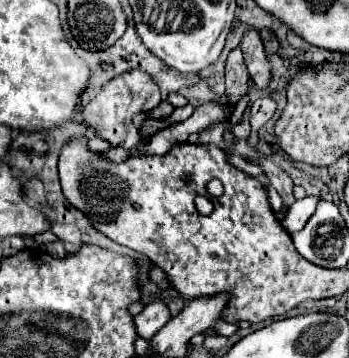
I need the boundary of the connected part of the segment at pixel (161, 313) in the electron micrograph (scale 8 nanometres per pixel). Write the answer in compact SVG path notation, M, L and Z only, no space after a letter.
M149 303L143 307L143 311L135 317L135 331L143 339L151 339L167 321L169 321L169 311L163 303Z

